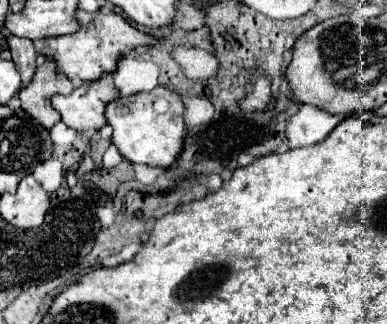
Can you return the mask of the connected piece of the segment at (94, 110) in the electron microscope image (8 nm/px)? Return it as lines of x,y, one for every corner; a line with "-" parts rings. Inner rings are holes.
104,74
94,82
82,82
68,96
56,96
52,100
52,106
58,110
62,122
68,128
74,128
78,132
90,128
100,130
106,124
106,104
118,96
120,92
114,86
112,74

